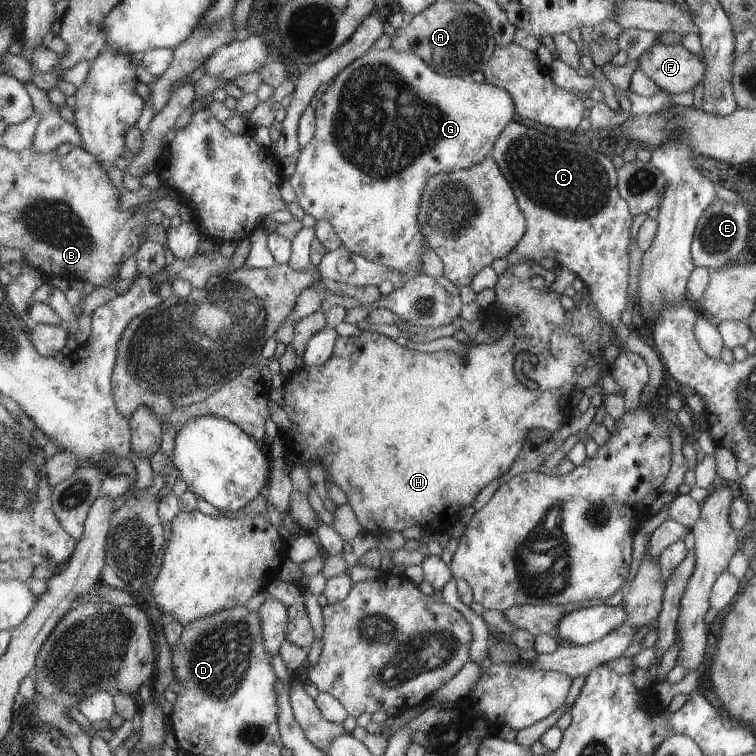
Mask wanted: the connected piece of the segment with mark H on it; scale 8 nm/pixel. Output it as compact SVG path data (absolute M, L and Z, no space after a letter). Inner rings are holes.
M526 261L521 262L517 265L508 265L508 268L506 271L501 274L498 277L498 281L495 285L495 295L496 295L496 302L494 306L482 310L481 317L483 321L482 327L489 327L490 325L500 325L501 326L501 337L492 344L487 345L474 345L470 348L466 348L465 356L457 356L454 352L446 352L446 351L435 351L432 353L425 353L422 351L418 351L415 349L408 349L406 346L404 346L402 341L394 341L390 339L390 337L387 337L385 335L382 335L382 333L376 333L370 332L370 331L362 331L362 333L358 336L351 336L351 337L340 337L338 336L335 342L335 347L332 353L332 356L320 366L310 366L310 365L304 365L303 367L300 367L299 370L294 371L292 374L290 374L286 380L283 382L282 385L282 410L288 414L288 418L290 419L290 422L292 422L290 429L284 429L284 440L287 443L287 447L285 448L284 453L282 454L282 458L285 464L285 470L290 474L290 470L292 470L296 465L302 466L306 469L313 463L319 463L322 465L322 468L325 472L325 478L326 480L334 482L336 486L339 486L344 490L347 496L347 503L353 508L353 511L355 512L355 515L357 516L358 520L360 521L360 524L365 528L366 533L369 533L373 536L381 535L386 531L389 530L395 530L400 533L403 532L403 530L410 529L411 527L419 526L423 530L427 530L429 532L436 532L436 533L444 533L448 532L448 530L451 528L453 524L456 524L460 520L460 510L462 510L466 506L472 506L473 502L475 501L476 496L478 496L478 493L489 483L494 480L494 478L502 477L505 472L508 472L510 470L510 467L512 464L514 464L514 461L516 460L516 457L518 456L518 453L520 452L520 449L522 448L522 445L524 444L524 439L526 438L526 435L528 434L528 431L530 429L544 429L547 431L550 431L551 433L562 430L564 426L568 426L568 422L572 419L575 419L576 417L573 416L572 410L575 408L575 406L572 405L572 390L576 390L576 387L580 390L584 390L586 387L596 385L598 383L595 383L596 380L598 380L598 377L600 374L604 373L610 373L610 368L605 363L605 361L602 358L602 351L603 348L606 345L611 346L611 352L619 352L620 346L619 341L612 342L612 336L613 330L609 326L608 323L606 323L601 318L601 313L595 310L595 305L593 304L593 300L591 297L589 298L588 303L584 302L582 300L582 304L580 304L579 307L574 306L570 311L564 310L564 302L560 302L560 296L559 294L556 294L551 289L552 281L554 280L555 274L552 271L548 271L547 269L544 269L542 265L538 261ZM520 352L532 352L532 354L536 354L538 356L538 364L540 364L540 370L546 374L544 378L546 380L540 380L540 384L538 384L538 390L528 390L526 386L522 386L518 380L516 380L516 374L514 374L514 362L516 362L516 356L520 354Z

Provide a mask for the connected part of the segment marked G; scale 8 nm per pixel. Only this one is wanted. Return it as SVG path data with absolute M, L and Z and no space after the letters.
M392 48L384 50L370 49L362 57L348 65L338 76L333 78L327 90L322 94L315 110L315 133L312 140L301 148L298 156L296 169L289 180L291 182L296 201L305 210L305 214L314 216L316 222L328 221L336 231L338 238L342 241L344 248L351 253L363 256L366 260L376 265L384 265L386 268L397 271L404 283L411 281L422 274L422 253L429 246L429 242L421 230L419 210L422 206L422 190L428 186L431 176L440 173L454 173L462 169L468 170L471 166L480 164L486 157L492 154L495 142L501 136L508 122L514 116L511 94L504 88L489 83L476 83L470 78L448 77L432 70L419 55L397 51Z

